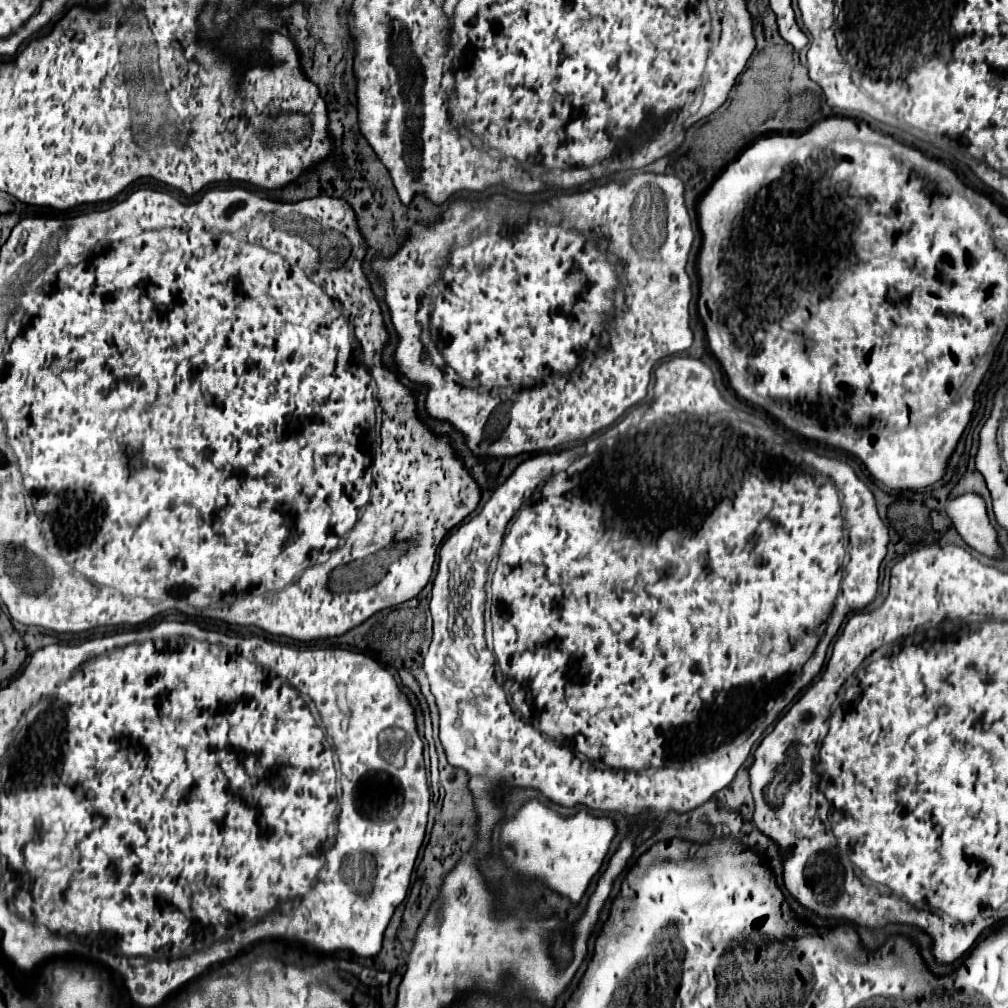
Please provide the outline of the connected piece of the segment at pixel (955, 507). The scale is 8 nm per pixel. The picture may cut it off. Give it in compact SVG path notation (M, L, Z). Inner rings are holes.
M966 493L948 501L946 513L972 549L992 559L1004 559L1004 549L998 543L996 529L990 523L986 503L980 495Z

